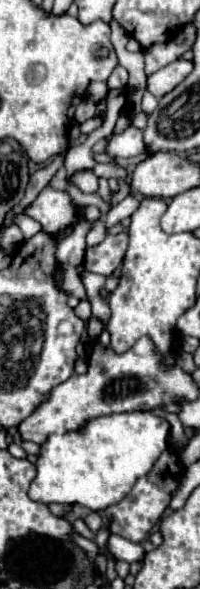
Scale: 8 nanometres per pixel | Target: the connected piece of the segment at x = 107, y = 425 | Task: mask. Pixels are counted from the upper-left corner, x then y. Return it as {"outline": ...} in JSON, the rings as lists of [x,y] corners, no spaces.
{"outline":[[[132,411],[92,419],[82,431],[50,435],[38,453],[38,475],[30,485],[30,499],[38,503],[78,503],[104,511],[120,503],[134,483],[144,477],[168,449],[170,423],[148,411]]]}

